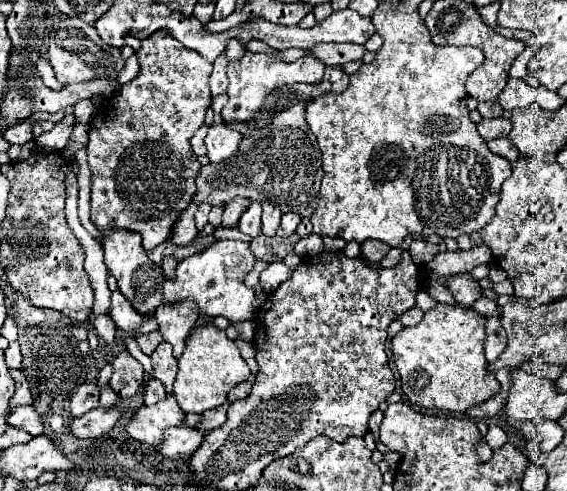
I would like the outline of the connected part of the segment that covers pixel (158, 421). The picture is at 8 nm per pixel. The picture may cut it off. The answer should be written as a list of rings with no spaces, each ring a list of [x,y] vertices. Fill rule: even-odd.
[[[168,395],[156,405],[140,405],[126,423],[126,433],[140,443],[158,445],[162,443],[162,433],[168,427],[182,425],[182,419],[184,413],[178,407],[174,395]]]

